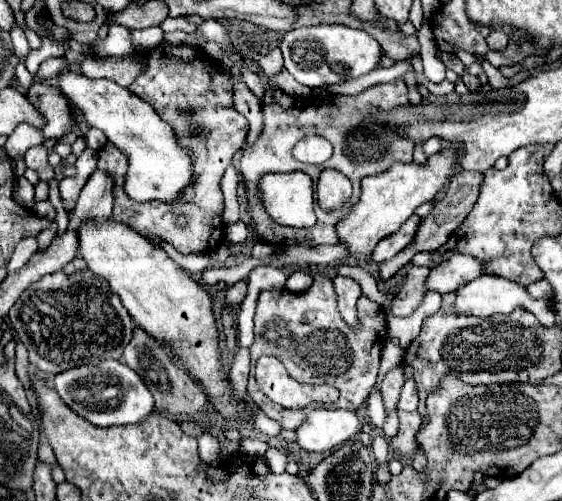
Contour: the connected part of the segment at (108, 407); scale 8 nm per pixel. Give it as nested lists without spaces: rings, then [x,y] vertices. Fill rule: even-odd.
[[[106,360],[98,366],[80,366],[56,374],[54,388],[72,412],[86,418],[90,424],[98,428],[110,428],[120,424],[120,402],[124,408],[124,420],[128,424],[140,422],[154,410],[154,398],[150,390],[144,386],[142,378],[132,368],[128,368],[118,360]]]

